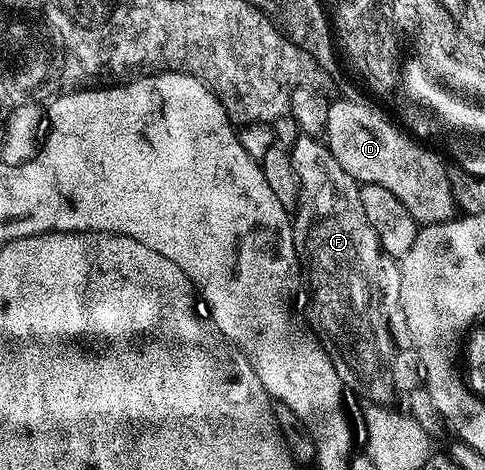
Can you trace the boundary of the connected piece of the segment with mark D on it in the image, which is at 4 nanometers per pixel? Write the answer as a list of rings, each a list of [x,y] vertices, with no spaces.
[[[331,102],[329,108],[329,120],[327,121],[327,129],[325,131],[325,144],[331,149],[331,155],[337,160],[337,164],[341,164],[341,168],[345,168],[345,172],[349,172],[349,176],[355,179],[360,184],[381,184],[381,188],[391,192],[393,196],[397,196],[397,200],[401,202],[409,212],[409,216],[415,218],[416,223],[430,224],[432,222],[449,222],[452,218],[456,217],[457,207],[455,204],[455,197],[451,191],[451,179],[449,177],[448,167],[443,167],[443,162],[435,154],[430,154],[426,145],[420,144],[415,138],[408,136],[394,121],[386,122],[381,115],[375,110],[370,110],[367,106],[362,106],[359,102]]]

